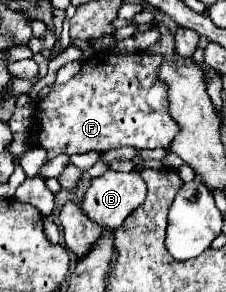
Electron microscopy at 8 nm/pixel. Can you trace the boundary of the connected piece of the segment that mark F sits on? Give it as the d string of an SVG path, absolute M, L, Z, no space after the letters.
M145 52L135 54L99 54L83 62L81 72L75 74L67 84L55 84L51 92L35 102L33 112L33 132L37 134L37 146L47 150L47 160L59 154L83 154L89 150L107 152L113 148L129 146L129 148L165 148L173 142L179 128L175 128L175 120L169 116L167 106L167 86L157 78L157 70L161 66L161 56L149 56Z

